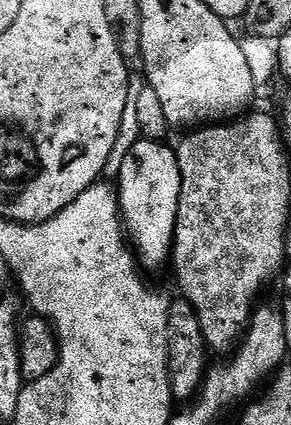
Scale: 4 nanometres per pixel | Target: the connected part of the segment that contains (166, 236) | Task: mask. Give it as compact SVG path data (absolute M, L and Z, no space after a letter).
M140 139L126 157L118 178L121 214L128 228L129 238L139 260L152 269L162 266L164 262L167 264L172 258L172 245L176 242L178 201L182 197L182 173L178 167L178 157L175 150L171 146L168 148L168 145L167 142L155 139Z

